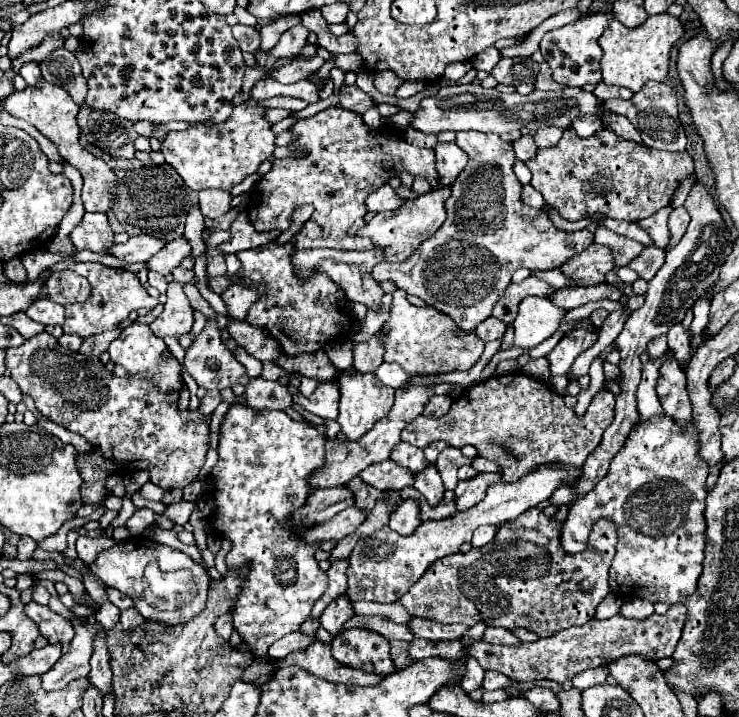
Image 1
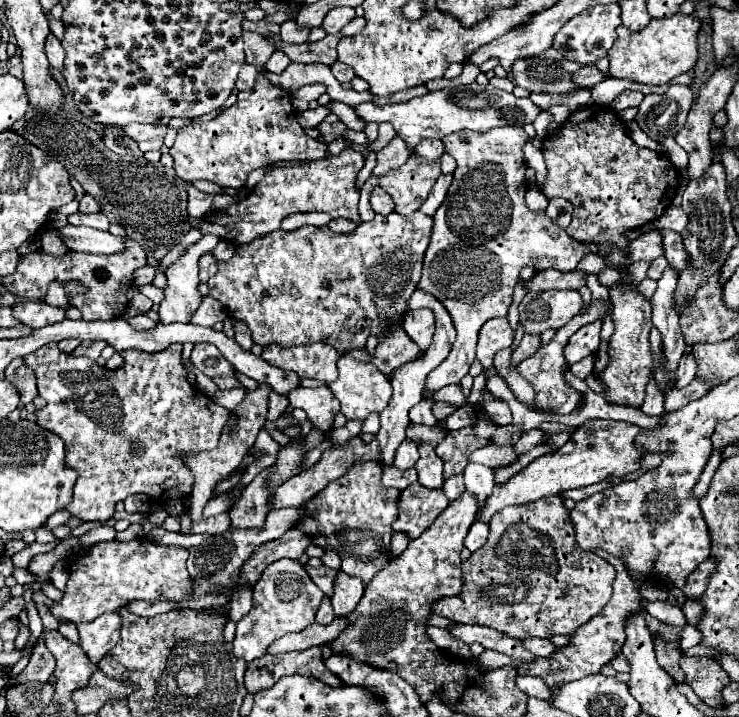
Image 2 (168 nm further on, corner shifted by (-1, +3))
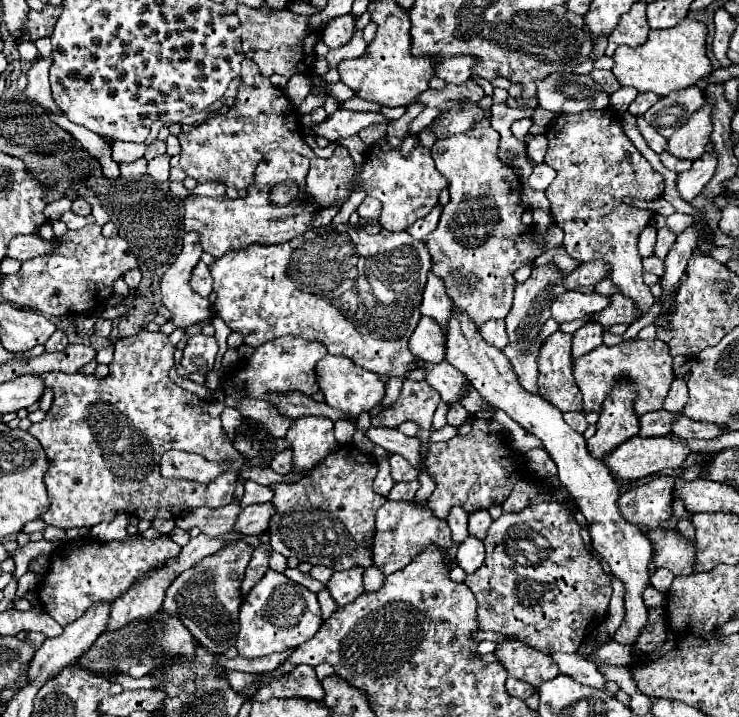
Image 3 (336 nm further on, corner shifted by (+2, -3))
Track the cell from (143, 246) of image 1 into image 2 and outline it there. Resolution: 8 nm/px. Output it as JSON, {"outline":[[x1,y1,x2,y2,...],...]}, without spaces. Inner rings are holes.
{"outline":[[66,224,64,230,60,230,60,236,68,244,68,248,76,252,116,254,116,252,122,252,122,248,126,248,124,236,112,236,110,232,102,232,86,226]]}

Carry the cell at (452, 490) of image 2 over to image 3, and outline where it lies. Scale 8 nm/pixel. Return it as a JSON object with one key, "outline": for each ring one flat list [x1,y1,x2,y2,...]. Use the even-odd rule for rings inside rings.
{"outline":[[455,506,455,510,451,508,451,512,449,512,449,516,447,516,447,524,449,524,449,528,451,528,451,532,453,532,453,540,457,542,457,544,461,544,469,534,467,534,467,514,465,514,465,510,461,510,459,506]]}

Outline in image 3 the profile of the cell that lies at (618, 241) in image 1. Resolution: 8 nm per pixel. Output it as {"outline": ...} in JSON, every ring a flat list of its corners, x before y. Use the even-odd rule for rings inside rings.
{"outline":[[661,228,661,230,657,232,655,256,659,256,659,258,665,258,665,256,667,256,667,252,671,250,671,246,673,246,675,238,677,238,677,234,675,234,675,232,671,232,671,230,667,230,667,228]]}

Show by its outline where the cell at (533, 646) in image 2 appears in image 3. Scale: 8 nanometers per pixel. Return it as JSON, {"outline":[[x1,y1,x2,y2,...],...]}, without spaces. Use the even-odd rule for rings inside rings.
{"outline":[[555,654,551,656,555,660,555,664,559,666,559,672,569,674,571,678,575,678,581,684,587,684,591,688,597,690,607,690,605,688,605,676,597,670,597,666,591,660,581,658,579,654]]}

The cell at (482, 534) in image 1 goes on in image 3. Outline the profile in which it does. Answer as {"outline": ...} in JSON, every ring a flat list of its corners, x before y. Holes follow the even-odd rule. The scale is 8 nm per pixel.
{"outline":[[469,536,457,550,457,566,465,570,465,574,473,574,485,560,485,548,483,542]]}

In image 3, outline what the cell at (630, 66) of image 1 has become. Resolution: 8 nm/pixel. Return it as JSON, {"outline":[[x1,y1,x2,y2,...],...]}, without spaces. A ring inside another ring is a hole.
{"outline":[[683,18,677,26,667,30,651,30,649,40,643,46,629,48,619,46,613,54,615,68,613,74,619,78,621,86,633,86,639,92,655,92,659,96,669,96,671,92,689,88,699,80,707,78,713,68,705,52,707,26,693,18]]}

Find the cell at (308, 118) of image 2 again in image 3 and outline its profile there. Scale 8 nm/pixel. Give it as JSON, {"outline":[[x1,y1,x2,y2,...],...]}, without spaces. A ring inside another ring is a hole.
{"outline":[[355,96,355,98,347,100,347,102,343,104,343,108,347,108,347,110,353,110,353,112,359,111,380,112,381,105,378,103,363,100,361,98,357,98,357,96]]}

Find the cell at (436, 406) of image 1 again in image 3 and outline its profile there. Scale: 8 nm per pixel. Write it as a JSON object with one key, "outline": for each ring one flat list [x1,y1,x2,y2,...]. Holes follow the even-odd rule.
{"outline":[[451,404,451,406,449,406,449,412,447,412,447,424,459,428,459,426,463,426,469,418,471,418,471,414,469,414,461,404]]}

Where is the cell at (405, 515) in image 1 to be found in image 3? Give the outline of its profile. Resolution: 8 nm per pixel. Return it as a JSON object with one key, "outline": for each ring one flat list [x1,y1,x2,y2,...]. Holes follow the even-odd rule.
{"outline":[[371,566,365,570,365,574,363,574,365,592,377,592,383,586,383,582,385,582,385,576,377,566]]}

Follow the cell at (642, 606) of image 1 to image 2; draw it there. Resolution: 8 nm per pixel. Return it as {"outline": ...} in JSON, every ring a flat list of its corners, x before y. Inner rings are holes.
{"outline":[[646,602,646,612,666,624,676,624,676,626,684,626,686,618,680,610,680,606,672,606,668,602]]}

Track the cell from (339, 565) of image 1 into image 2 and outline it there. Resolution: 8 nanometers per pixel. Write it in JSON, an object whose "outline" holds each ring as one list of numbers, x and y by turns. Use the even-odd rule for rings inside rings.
{"outline":[[306,566,306,570,308,570,310,578,316,582,316,586,322,592,328,592,328,596,332,596,332,584,334,584,334,576,338,576,338,570,328,568,328,566,320,566,320,568]]}

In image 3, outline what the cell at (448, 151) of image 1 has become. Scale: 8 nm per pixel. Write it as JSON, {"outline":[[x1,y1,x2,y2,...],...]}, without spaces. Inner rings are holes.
{"outline":[[437,204,437,206,431,210,431,214,427,214,427,216,421,218,421,220,417,220,407,232,409,232,415,240,425,240,427,234,429,234,431,230,435,230,435,226,439,224,439,216,441,216,441,206]]}

